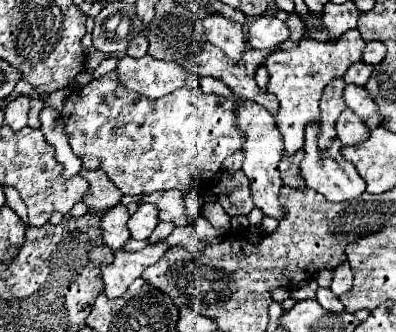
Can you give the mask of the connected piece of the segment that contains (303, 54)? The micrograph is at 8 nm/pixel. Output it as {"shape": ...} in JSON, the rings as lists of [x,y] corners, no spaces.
{"shape":[[[348,30],[338,42],[316,42],[310,38],[302,38],[302,42],[288,50],[288,52],[274,52],[266,60],[266,66],[270,70],[270,80],[266,84],[266,90],[276,94],[280,108],[276,114],[280,132],[286,132],[284,136],[284,154],[292,156],[304,146],[304,128],[310,122],[318,120],[320,114],[320,96],[330,80],[342,78],[344,72],[354,64],[360,62],[362,50],[366,48],[366,42],[360,38],[358,30]]]}

